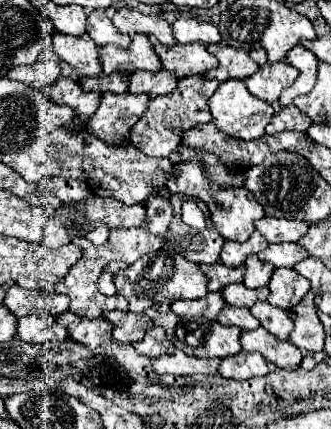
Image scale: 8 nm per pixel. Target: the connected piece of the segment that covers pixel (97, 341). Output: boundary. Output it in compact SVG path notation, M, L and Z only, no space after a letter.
M97 317L97 319L79 319L77 325L69 327L69 337L89 349L95 349L99 345L109 345L111 343L111 329L113 325L103 319L103 317Z

